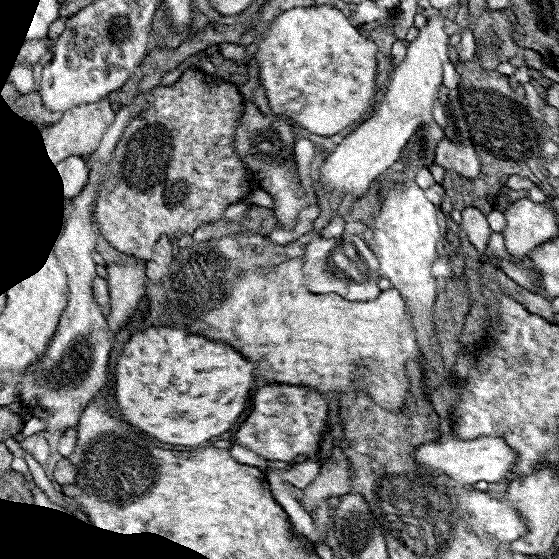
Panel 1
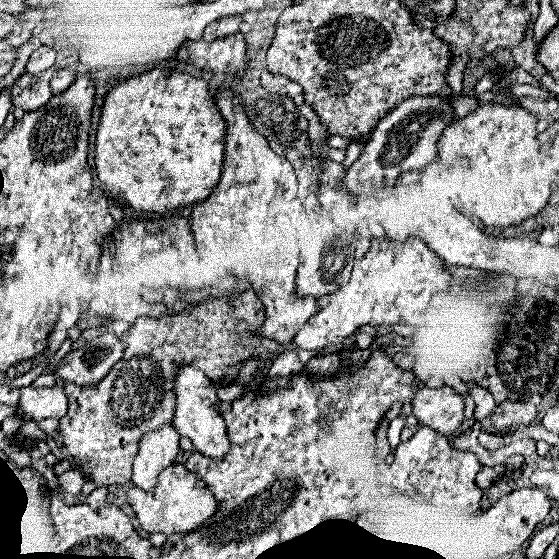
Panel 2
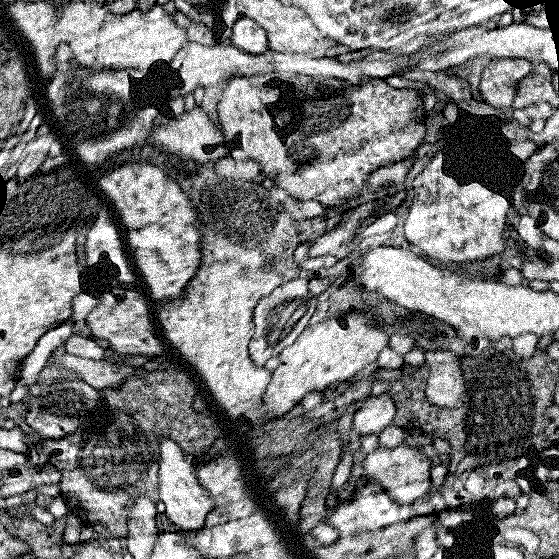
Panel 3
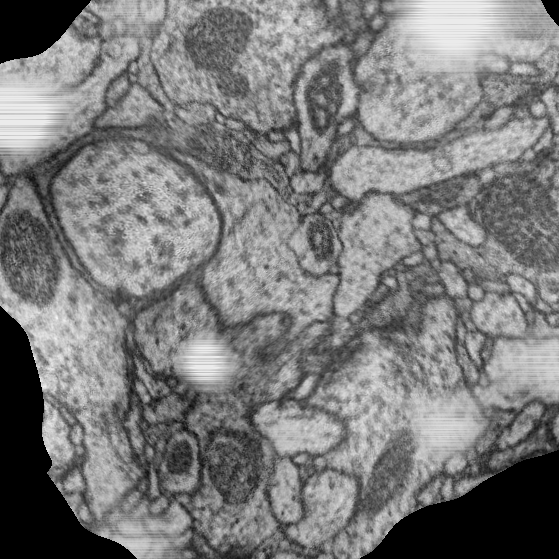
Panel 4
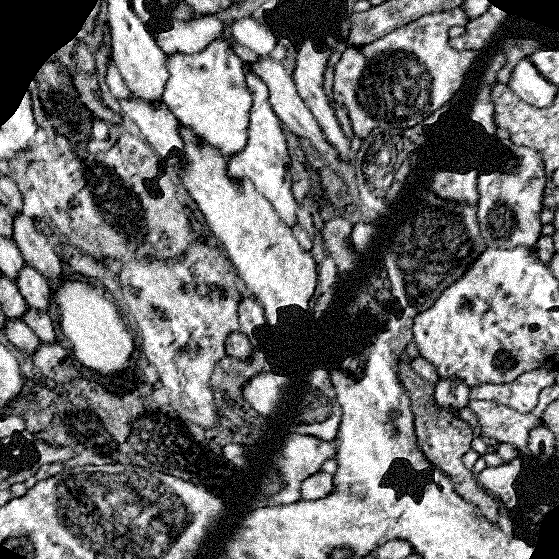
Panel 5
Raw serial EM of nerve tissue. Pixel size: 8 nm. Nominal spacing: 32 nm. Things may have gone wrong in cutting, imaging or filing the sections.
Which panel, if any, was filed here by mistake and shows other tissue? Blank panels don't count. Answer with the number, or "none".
5

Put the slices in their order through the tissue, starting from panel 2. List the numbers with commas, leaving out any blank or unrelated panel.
2, 4, 1, 3

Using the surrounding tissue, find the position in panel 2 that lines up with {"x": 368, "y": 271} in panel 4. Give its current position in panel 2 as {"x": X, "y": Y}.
{"x": 354, "y": 319}

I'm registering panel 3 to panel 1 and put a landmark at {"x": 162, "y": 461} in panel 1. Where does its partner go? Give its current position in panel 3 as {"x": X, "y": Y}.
{"x": 55, "y": 247}

